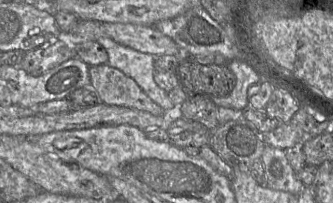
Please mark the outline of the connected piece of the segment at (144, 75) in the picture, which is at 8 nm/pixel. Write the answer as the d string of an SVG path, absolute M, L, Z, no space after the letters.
M100 37L97 41L108 54L107 64L131 77L144 93L166 113L175 113L177 107L169 99L167 92L154 81L154 56L136 51L115 42L110 37Z

